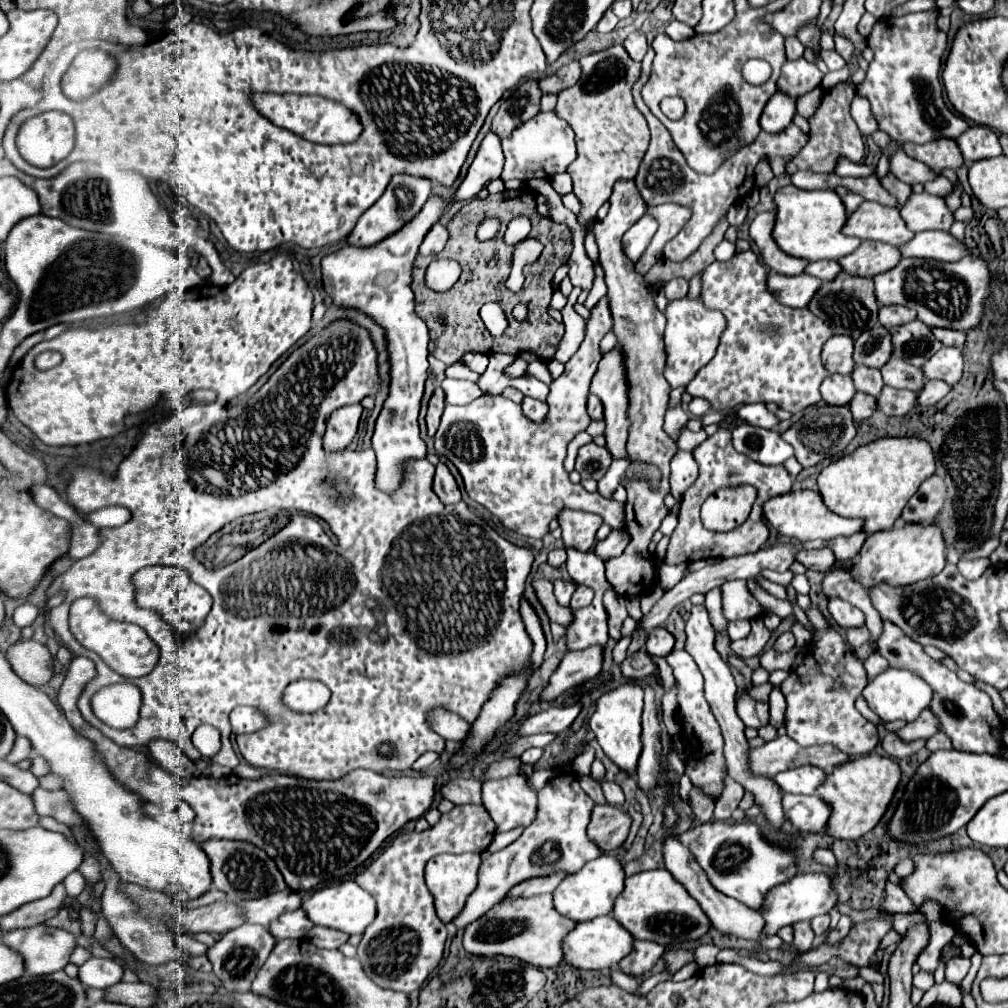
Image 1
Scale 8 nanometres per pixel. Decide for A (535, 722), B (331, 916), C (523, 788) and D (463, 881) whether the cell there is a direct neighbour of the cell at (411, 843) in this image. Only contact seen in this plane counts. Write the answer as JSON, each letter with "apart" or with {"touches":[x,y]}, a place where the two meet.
{"A":"apart","B":{"touches":[374,901]},"C":{"touches":[490,816]},"D":{"touches":[426,882]}}

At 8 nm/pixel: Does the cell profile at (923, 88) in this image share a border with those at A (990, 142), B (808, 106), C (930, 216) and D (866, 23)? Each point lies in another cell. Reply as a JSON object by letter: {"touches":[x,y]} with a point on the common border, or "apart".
{"A":{"touches":[962,133]},"B":"apart","C":"apart","D":{"touches":[872,29]}}

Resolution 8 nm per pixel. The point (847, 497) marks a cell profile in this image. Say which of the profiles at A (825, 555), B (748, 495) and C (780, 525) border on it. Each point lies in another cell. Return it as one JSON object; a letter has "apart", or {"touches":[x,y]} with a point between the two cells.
{"A":"apart","B":"apart","C":{"touches":[837,513]}}

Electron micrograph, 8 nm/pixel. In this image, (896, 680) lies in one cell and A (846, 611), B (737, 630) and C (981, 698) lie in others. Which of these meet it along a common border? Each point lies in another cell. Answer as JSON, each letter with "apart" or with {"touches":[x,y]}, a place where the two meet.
{"A":"apart","B":"apart","C":{"touches":[918,677]}}

